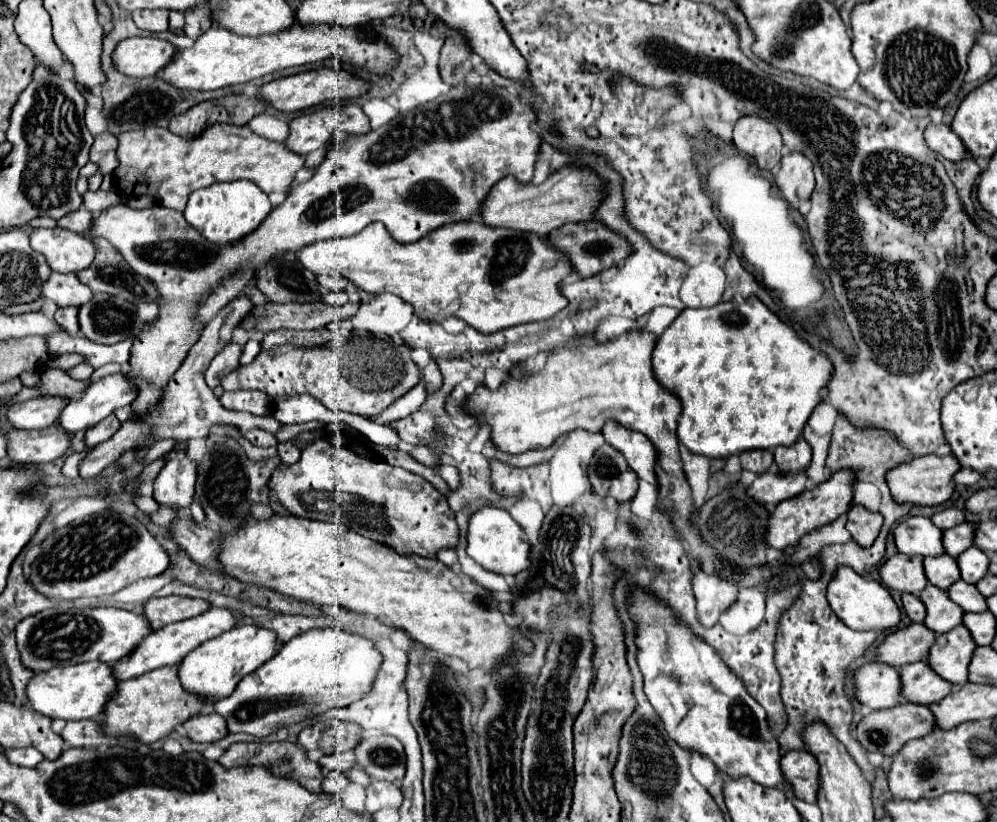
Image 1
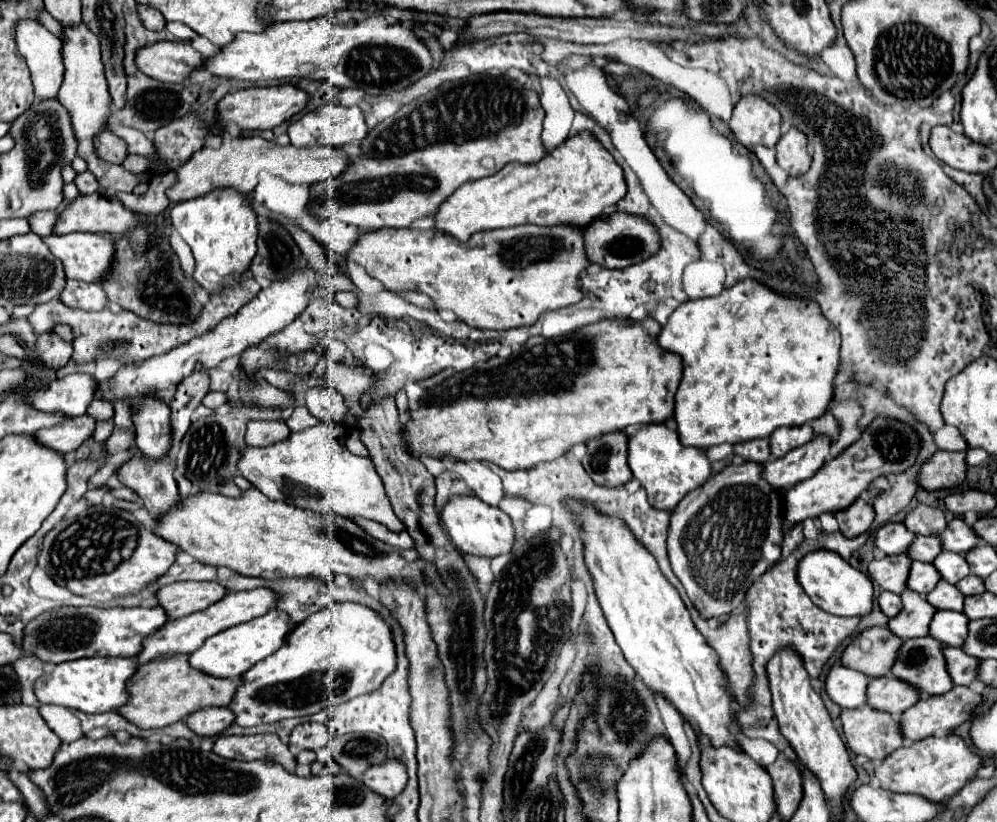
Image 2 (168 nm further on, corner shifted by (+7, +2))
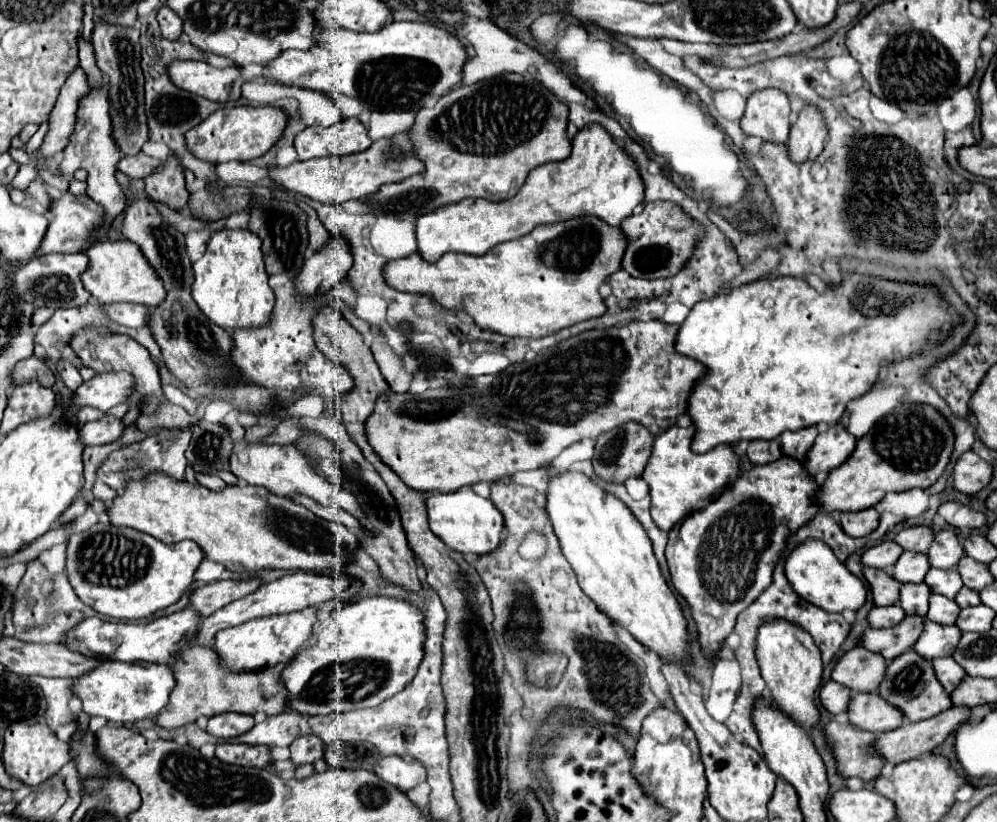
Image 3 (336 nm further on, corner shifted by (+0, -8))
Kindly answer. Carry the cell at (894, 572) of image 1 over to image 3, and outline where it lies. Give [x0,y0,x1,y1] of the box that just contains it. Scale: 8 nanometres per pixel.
[864,568,900,606]

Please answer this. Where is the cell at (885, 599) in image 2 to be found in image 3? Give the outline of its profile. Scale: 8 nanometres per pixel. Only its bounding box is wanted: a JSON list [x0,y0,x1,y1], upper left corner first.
[868,604,904,628]

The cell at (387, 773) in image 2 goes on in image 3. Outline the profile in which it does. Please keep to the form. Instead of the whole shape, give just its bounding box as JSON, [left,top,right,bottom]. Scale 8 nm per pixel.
[374,756,426,792]

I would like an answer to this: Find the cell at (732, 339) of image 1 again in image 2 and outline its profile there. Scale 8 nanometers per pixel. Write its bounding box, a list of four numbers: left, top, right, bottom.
[659,280,841,448]

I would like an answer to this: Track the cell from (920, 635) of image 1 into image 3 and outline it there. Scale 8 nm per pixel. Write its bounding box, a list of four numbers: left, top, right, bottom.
[832,646,886,692]

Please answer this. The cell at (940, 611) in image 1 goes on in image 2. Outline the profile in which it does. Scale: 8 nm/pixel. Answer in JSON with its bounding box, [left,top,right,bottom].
[887,592,935,640]

